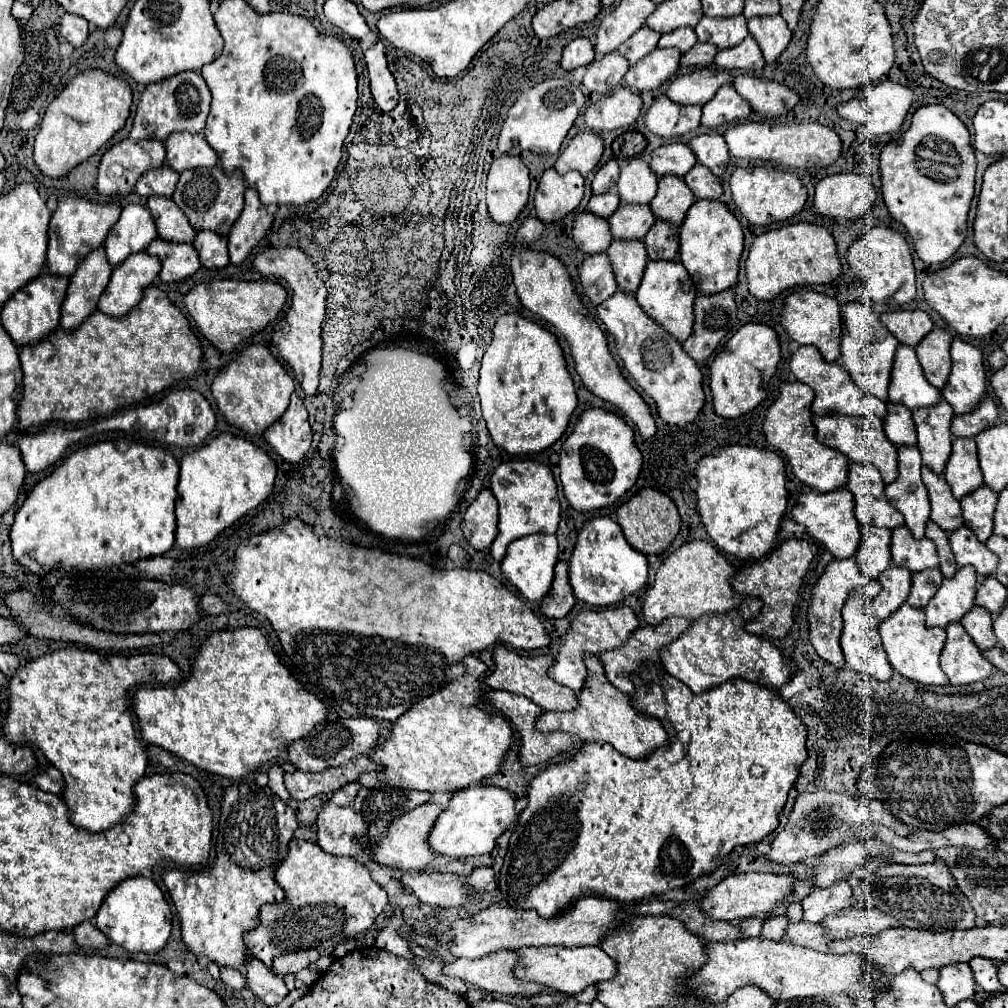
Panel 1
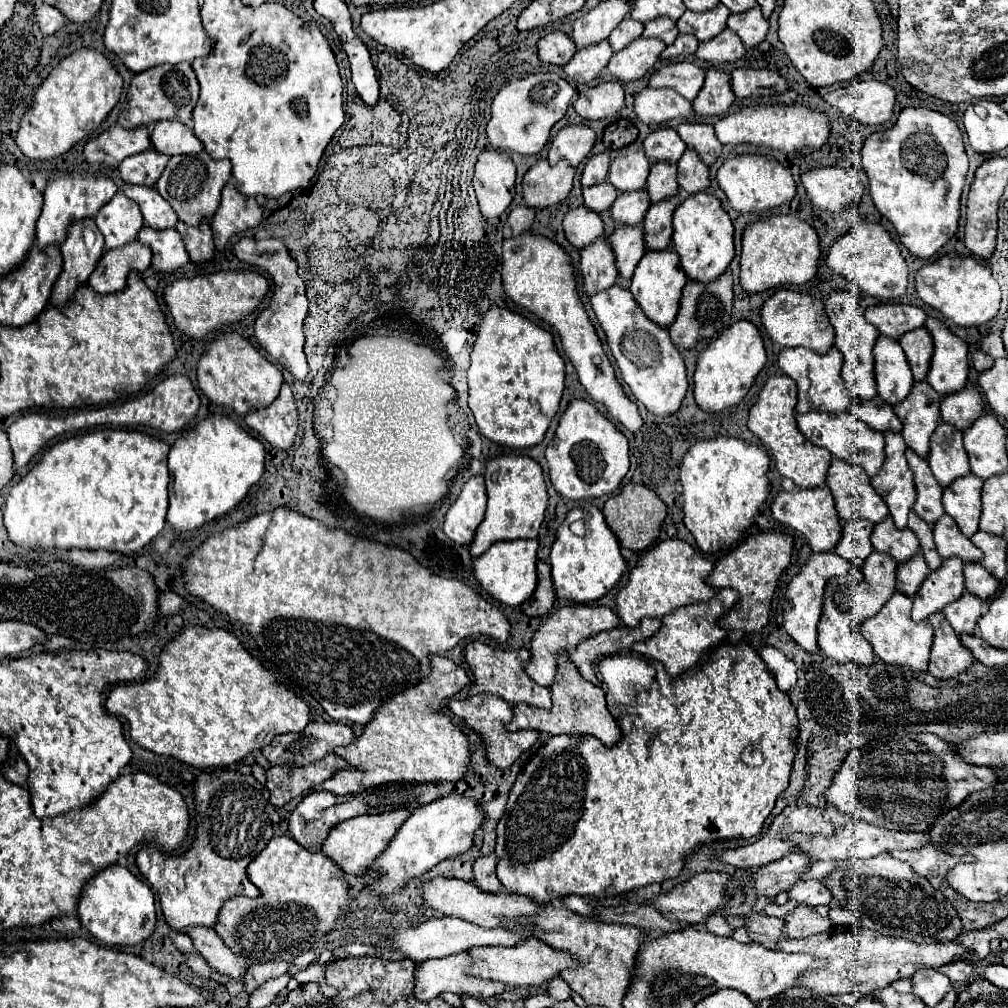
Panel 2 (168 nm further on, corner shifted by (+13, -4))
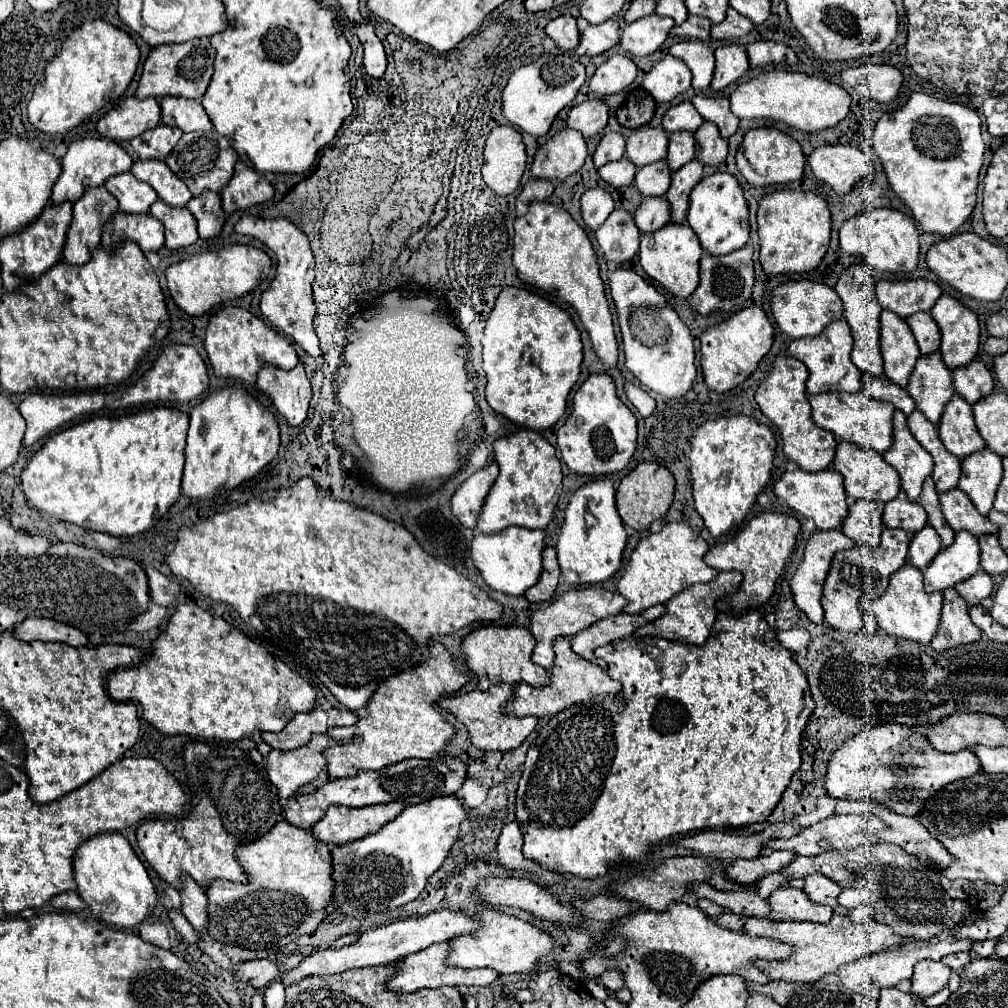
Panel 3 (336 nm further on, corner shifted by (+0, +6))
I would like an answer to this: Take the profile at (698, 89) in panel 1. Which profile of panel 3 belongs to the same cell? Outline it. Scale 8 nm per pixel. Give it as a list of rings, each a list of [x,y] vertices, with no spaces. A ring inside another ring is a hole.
[[[683,40],[677,42],[669,48],[669,54],[683,60],[691,74],[693,74],[693,88],[695,90],[707,90],[711,80],[713,80],[713,70],[715,70],[715,58],[713,50],[705,42],[697,40]]]

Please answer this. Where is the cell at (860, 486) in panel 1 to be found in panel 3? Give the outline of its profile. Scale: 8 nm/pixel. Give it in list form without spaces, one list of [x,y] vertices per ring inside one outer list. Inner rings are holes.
[[[841,442],[837,446],[837,454],[833,460],[835,470],[843,476],[845,480],[845,492],[847,496],[851,496],[853,500],[873,500],[873,502],[891,502],[899,490],[899,474],[883,460],[881,454],[877,454],[871,448],[859,448],[855,444],[847,444]]]

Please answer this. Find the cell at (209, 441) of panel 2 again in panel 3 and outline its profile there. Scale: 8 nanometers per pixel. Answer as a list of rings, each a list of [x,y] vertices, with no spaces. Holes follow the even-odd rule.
[[[227,386],[211,394],[201,404],[193,406],[189,418],[181,484],[187,498],[205,500],[217,496],[221,490],[233,490],[257,476],[277,456],[279,426],[275,416],[241,388]]]

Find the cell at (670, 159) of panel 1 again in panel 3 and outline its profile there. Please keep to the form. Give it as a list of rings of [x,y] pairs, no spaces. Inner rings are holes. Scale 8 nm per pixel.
[[[681,102],[673,108],[669,108],[663,116],[663,124],[661,128],[669,134],[673,132],[697,132],[697,128],[703,124],[703,118],[699,116],[699,112],[695,112],[691,102]]]

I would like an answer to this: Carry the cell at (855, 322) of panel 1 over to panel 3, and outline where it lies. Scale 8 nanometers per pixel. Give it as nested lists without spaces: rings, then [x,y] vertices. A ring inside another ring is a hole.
[[[857,264],[847,268],[837,284],[835,284],[835,292],[839,294],[839,298],[843,300],[843,308],[845,308],[845,320],[851,326],[851,334],[855,340],[853,352],[851,352],[851,360],[853,364],[861,370],[867,372],[875,378],[883,376],[883,358],[881,358],[881,348],[879,348],[879,332],[881,332],[881,308],[879,302],[875,300],[875,280],[871,276],[871,268],[867,268],[867,264]]]

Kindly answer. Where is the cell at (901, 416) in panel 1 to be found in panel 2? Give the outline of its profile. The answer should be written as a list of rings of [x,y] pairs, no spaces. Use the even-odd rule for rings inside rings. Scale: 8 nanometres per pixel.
[[[874,396],[872,400],[864,400],[860,402],[860,406],[856,408],[856,414],[874,430],[878,432],[886,432],[886,430],[894,430],[900,432],[902,430],[902,422],[900,418],[894,414],[894,408],[888,402],[882,402],[882,398]]]

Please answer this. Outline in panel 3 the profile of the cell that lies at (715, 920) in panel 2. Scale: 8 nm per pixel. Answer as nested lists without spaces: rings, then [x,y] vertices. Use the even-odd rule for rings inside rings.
[[[699,900],[697,902],[697,906],[707,914],[707,916],[711,916],[711,918],[717,918],[717,916],[721,916],[723,914],[723,906],[719,906],[719,904],[715,904],[715,902],[711,902],[711,900]]]

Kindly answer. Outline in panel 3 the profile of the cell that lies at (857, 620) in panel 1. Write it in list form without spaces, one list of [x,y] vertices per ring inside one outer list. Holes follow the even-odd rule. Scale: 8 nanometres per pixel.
[[[885,528],[883,534],[881,534],[881,544],[875,550],[855,546],[851,550],[837,552],[837,556],[833,558],[831,570],[827,574],[825,590],[823,590],[823,600],[821,600],[823,610],[825,610],[825,622],[833,630],[859,632],[863,628],[863,618],[861,618],[861,608],[859,608],[861,598],[865,594],[881,596],[887,590],[889,578],[899,568],[905,566],[907,550],[909,550],[909,536],[907,536],[907,532]]]

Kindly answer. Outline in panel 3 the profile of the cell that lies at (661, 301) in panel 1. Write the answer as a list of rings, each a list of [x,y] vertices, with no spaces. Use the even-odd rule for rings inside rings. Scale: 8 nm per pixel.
[[[665,224],[659,232],[643,236],[639,248],[639,262],[649,278],[663,286],[669,294],[677,298],[689,298],[699,284],[699,260],[703,248],[687,224]]]

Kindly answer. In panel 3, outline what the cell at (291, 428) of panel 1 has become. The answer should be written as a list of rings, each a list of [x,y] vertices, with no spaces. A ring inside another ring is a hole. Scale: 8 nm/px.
[[[301,362],[291,372],[271,366],[261,368],[257,386],[273,402],[275,410],[287,420],[289,426],[303,424],[311,402],[311,384]]]

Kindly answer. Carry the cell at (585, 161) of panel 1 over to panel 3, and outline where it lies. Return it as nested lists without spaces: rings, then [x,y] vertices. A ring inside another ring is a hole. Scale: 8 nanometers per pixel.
[[[589,100],[569,110],[567,128],[581,132],[585,138],[597,136],[607,126],[607,104],[603,100]]]

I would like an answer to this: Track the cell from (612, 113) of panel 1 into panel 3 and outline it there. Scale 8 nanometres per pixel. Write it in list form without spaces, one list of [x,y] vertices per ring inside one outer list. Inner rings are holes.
[[[615,54],[605,64],[601,64],[593,78],[589,80],[589,90],[595,98],[605,98],[617,94],[633,84],[637,78],[637,66],[629,56]]]

